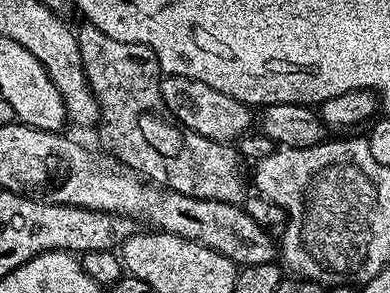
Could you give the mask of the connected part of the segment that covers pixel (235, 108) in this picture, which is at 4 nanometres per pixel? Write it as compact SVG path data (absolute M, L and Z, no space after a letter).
M164 76L161 80L161 95L167 112L173 114L179 124L210 141L235 143L252 128L252 106L233 99L233 95L216 91L209 87L209 83L201 83L201 79Z

